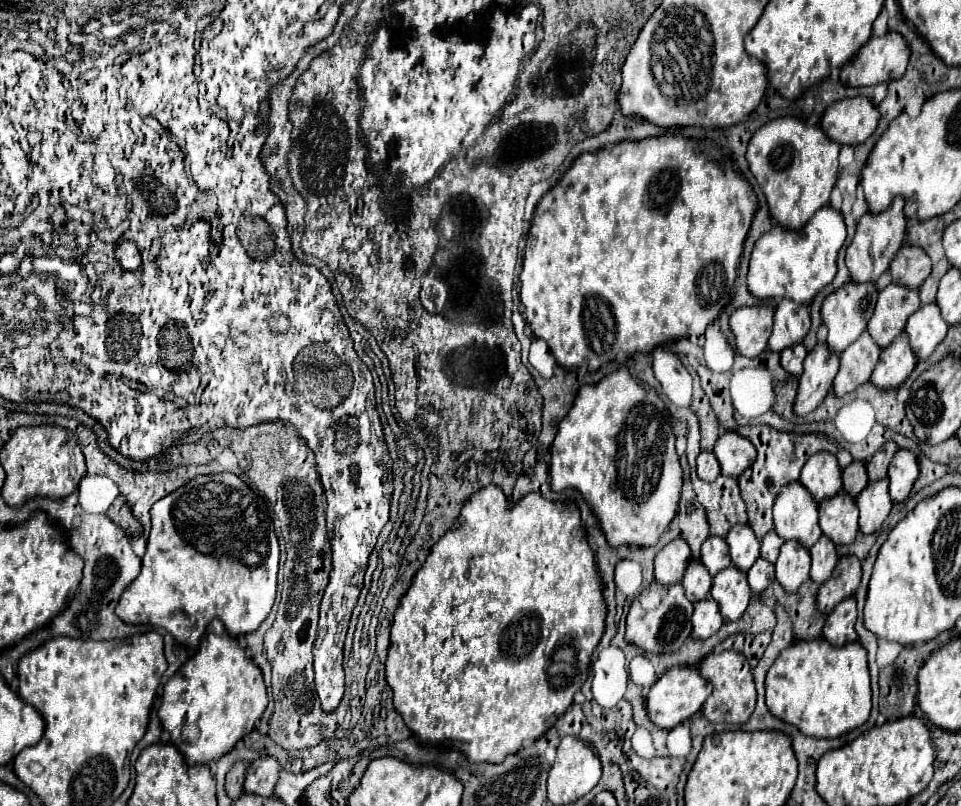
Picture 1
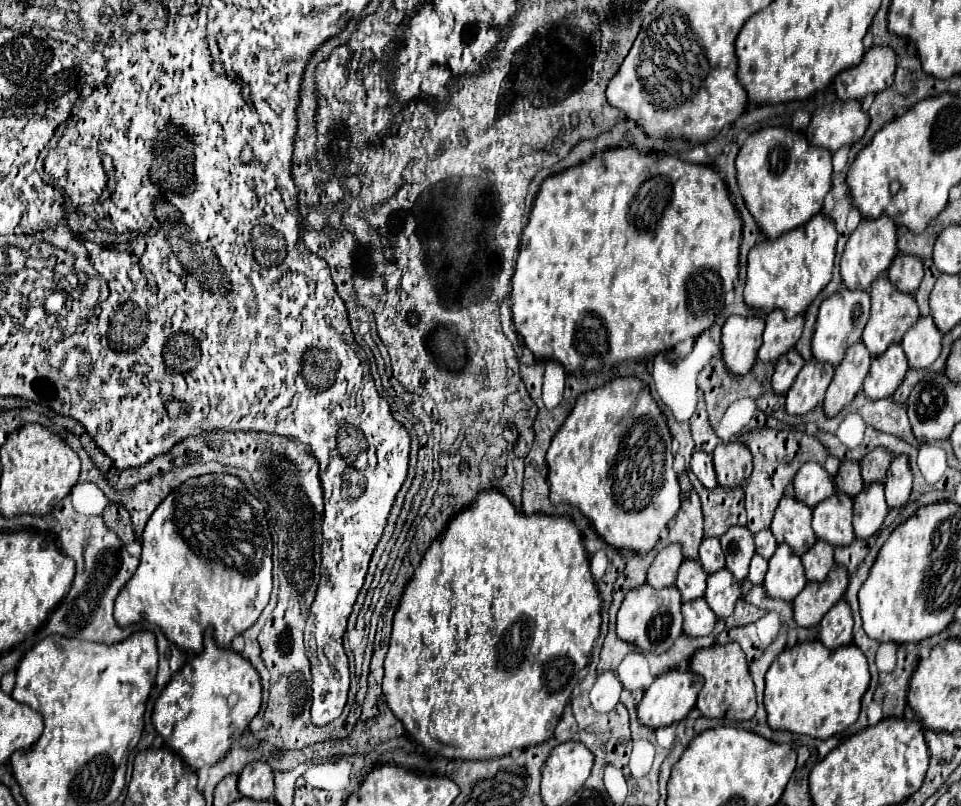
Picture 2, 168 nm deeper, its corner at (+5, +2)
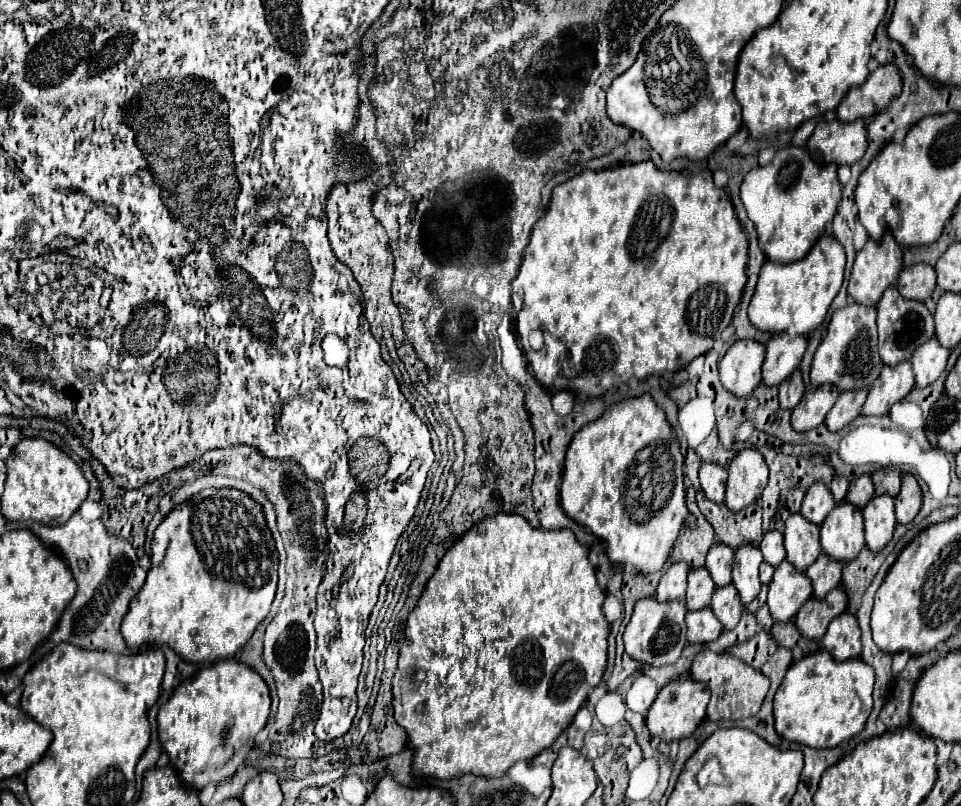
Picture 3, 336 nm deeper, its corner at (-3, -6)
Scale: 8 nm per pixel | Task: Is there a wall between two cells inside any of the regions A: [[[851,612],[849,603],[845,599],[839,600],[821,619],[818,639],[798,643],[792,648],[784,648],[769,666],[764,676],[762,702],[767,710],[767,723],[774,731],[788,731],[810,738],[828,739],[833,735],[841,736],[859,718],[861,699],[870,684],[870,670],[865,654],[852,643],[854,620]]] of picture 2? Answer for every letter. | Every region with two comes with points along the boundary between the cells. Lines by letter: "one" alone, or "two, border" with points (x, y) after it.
A: two, border (817, 639), (832, 649), (846, 643), (851, 643)

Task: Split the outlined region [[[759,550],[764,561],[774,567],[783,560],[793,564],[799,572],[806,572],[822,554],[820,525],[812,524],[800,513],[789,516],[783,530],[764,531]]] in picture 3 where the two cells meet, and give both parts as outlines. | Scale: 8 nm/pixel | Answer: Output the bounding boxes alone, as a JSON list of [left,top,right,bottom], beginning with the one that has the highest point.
[[782,513,822,572],[759,530,786,567]]

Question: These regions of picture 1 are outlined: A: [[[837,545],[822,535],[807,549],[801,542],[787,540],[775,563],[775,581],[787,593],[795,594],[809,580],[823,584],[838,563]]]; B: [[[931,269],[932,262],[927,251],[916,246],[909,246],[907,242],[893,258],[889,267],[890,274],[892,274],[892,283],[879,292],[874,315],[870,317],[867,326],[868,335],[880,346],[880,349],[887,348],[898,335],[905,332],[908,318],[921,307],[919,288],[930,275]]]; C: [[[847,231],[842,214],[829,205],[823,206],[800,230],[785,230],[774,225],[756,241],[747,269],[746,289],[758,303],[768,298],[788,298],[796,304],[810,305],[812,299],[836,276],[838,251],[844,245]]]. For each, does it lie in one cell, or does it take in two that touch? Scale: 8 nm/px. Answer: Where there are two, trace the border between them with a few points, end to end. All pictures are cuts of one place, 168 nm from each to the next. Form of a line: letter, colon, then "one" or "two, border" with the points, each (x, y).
A: two, border (809, 549), (810, 566), (808, 575), (810, 579)
B: two, border (892, 283), (909, 286), (918, 291)
C: one

